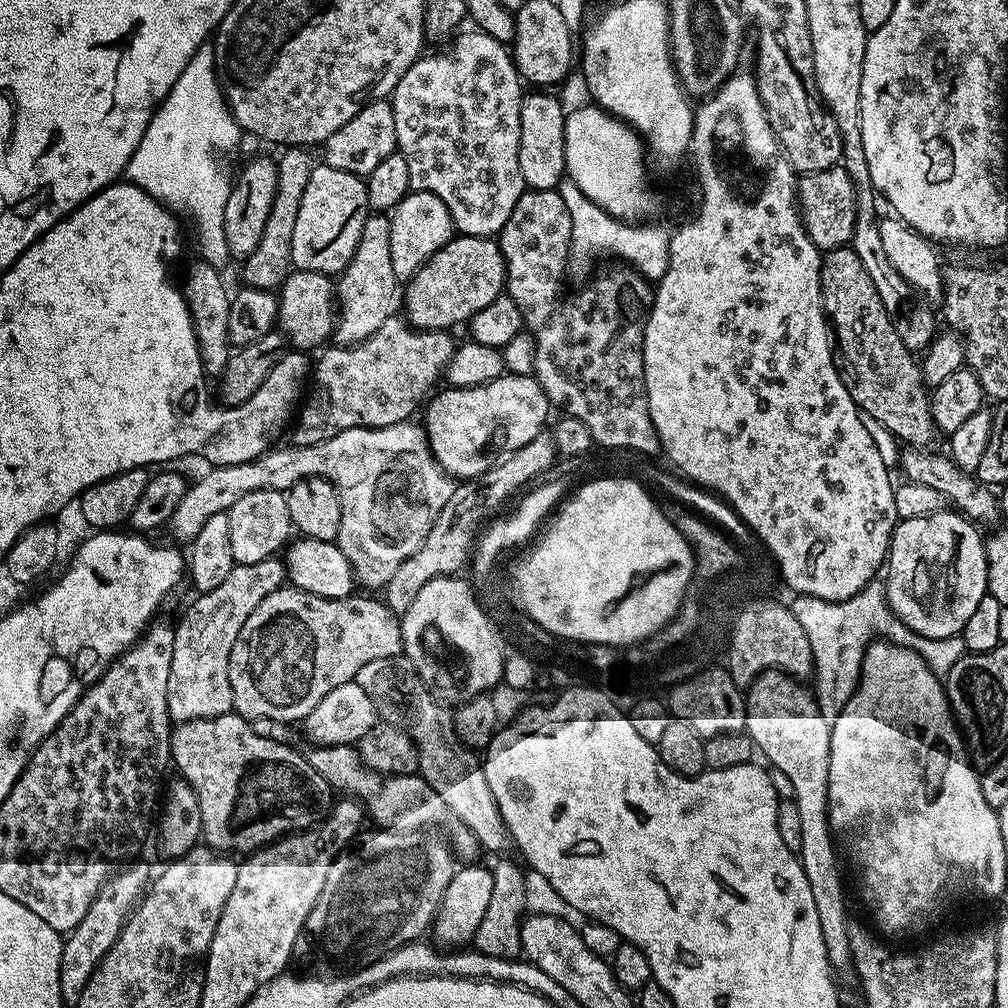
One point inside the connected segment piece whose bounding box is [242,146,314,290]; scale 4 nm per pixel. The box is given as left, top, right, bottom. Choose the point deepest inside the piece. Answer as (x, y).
(268, 265)

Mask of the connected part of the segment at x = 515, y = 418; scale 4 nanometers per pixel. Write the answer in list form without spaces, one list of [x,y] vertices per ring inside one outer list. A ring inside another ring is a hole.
[[[505,374],[482,386],[445,389],[427,401],[422,427],[440,469],[460,482],[480,476],[505,454],[526,446],[549,423],[550,405],[535,375]]]

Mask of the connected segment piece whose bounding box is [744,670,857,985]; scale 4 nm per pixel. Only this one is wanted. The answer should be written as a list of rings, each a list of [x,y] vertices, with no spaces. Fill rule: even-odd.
[[[761,672],[746,689],[746,735],[752,739],[755,751],[760,752],[769,760],[773,768],[782,770],[790,778],[794,786],[793,800],[798,806],[798,819],[802,825],[802,842],[798,849],[800,865],[806,870],[806,878],[810,881],[810,890],[814,894],[814,906],[818,910],[818,923],[822,925],[822,942],[826,942],[828,961],[833,973],[844,985],[857,983],[856,971],[852,965],[850,950],[850,934],[848,925],[848,896],[844,893],[844,876],[840,873],[840,860],[836,857],[838,844],[828,821],[828,775],[830,774],[830,738],[832,737],[831,723],[822,718],[820,708],[816,705],[813,693],[803,688],[799,679],[793,678],[787,672]]]

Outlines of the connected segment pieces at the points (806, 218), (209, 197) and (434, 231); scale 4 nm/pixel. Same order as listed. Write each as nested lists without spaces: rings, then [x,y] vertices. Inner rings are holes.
[[[842,166],[801,175],[796,185],[796,202],[800,222],[810,242],[814,242],[821,253],[851,245],[856,221],[856,188],[850,174]]]
[[[205,42],[196,51],[194,58],[190,58],[190,62],[186,62],[186,70],[182,70],[182,74],[178,78],[178,82],[174,82],[172,89],[168,91],[167,96],[160,102],[159,108],[155,109],[152,114],[152,121],[148,123],[146,134],[142,134],[142,142],[138,142],[138,150],[134,150],[134,154],[130,158],[130,162],[124,167],[124,176],[127,183],[138,186],[146,194],[150,194],[159,204],[164,205],[165,208],[171,210],[177,217],[186,219],[192,223],[192,232],[196,235],[196,244],[200,247],[198,253],[199,259],[206,261],[210,266],[214,266],[218,270],[224,270],[224,267],[233,259],[230,254],[230,246],[226,246],[226,226],[224,219],[226,218],[226,198],[230,198],[230,190],[233,186],[233,181],[228,180],[228,176],[222,169],[216,165],[216,155],[219,152],[232,152],[240,144],[240,136],[242,137],[242,130],[236,124],[236,119],[232,117],[232,111],[228,109],[228,104],[224,100],[224,91],[220,89],[220,79],[216,76],[216,50],[211,43]]]
[[[410,191],[390,212],[390,262],[397,281],[406,282],[454,235],[450,210],[429,192]]]

